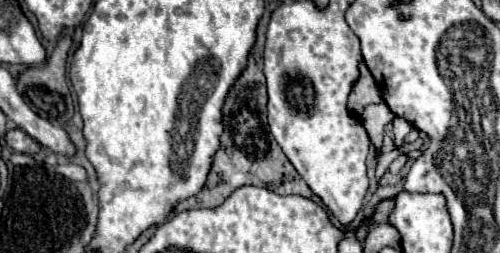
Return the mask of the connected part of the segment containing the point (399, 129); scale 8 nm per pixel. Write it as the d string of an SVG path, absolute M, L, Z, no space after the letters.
M395 117L393 119L393 133L395 133L395 145L401 145L403 143L403 137L411 131L411 125L401 119L401 117Z

